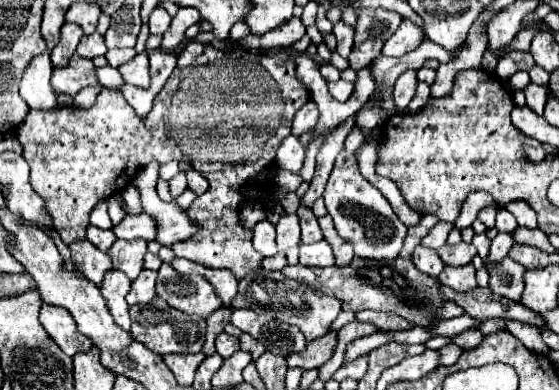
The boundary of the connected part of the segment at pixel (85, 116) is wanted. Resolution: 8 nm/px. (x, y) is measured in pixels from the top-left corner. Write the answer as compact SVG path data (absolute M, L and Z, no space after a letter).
M103 90L97 96L97 102L93 108L75 108L75 106L59 106L53 110L29 110L25 120L17 128L17 140L23 146L23 158L31 166L31 186L33 190L45 200L47 210L53 218L55 228L61 234L61 240L65 244L71 244L73 240L83 240L85 230L89 226L89 212L93 206L111 194L123 190L131 180L119 180L123 174L127 178L135 178L135 174L145 168L149 162L165 164L169 160L185 162L185 152L169 140L169 124L165 124L165 108L169 108L169 102L163 102L163 98L169 100L169 94L159 92L155 96L155 104L147 118L139 118L135 110L127 104L127 100L121 96L119 90Z

